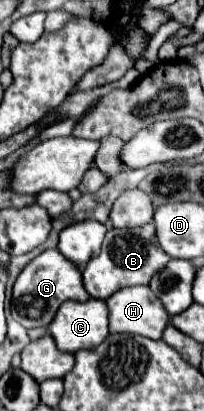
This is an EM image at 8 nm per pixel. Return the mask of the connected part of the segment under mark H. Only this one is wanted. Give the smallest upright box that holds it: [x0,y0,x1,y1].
[105,286,169,340]

